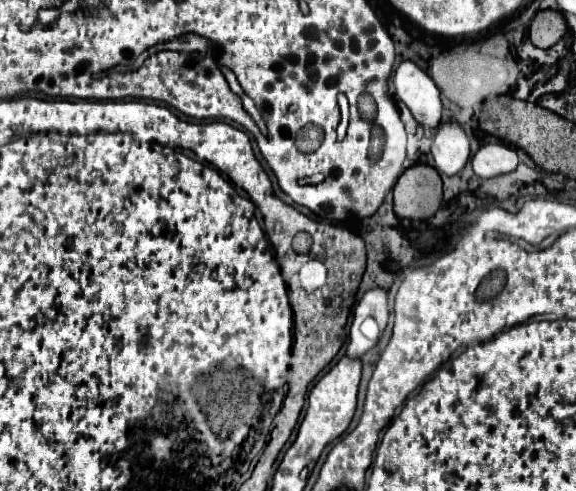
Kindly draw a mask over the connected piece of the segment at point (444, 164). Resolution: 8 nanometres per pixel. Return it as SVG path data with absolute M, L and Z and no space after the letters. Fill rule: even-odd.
M455 121L447 123L437 129L431 153L435 159L435 169L441 175L453 177L461 173L469 161L469 139Z

